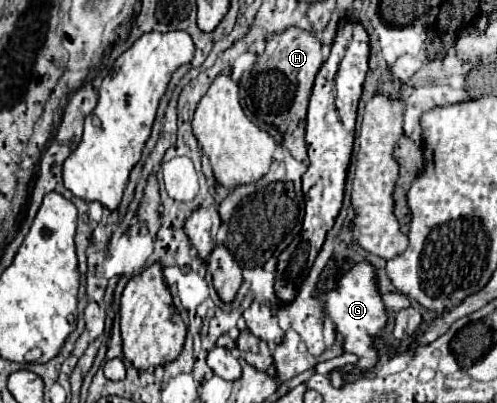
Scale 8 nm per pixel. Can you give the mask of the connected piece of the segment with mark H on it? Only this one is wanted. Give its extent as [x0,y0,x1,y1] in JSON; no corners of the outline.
[245,27,323,161]

